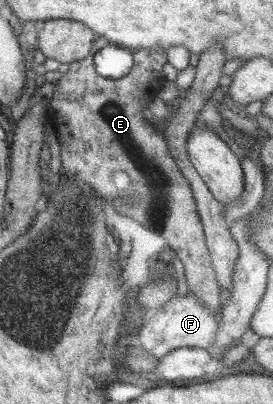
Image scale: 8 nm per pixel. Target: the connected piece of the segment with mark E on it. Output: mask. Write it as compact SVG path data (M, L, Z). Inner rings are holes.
M101 36L95 41L92 53L83 60L74 62L69 70L56 82L57 88L50 100L50 123L62 146L62 166L77 180L95 188L103 197L114 201L114 208L122 216L127 216L141 224L144 228L156 231L167 241L167 245L175 249L177 258L184 268L187 287L192 297L198 297L202 306L206 306L212 313L222 309L220 305L219 283L213 270L209 250L206 246L204 227L201 217L197 213L196 199L192 199L189 181L180 175L180 167L174 165L166 149L166 138L163 132L157 129L152 120L144 117L144 109L158 97L158 91L164 87L166 77L162 69L166 65L166 50L162 47L133 49L135 66L122 79L108 79L98 73L95 66L95 53L110 45L112 42Z

